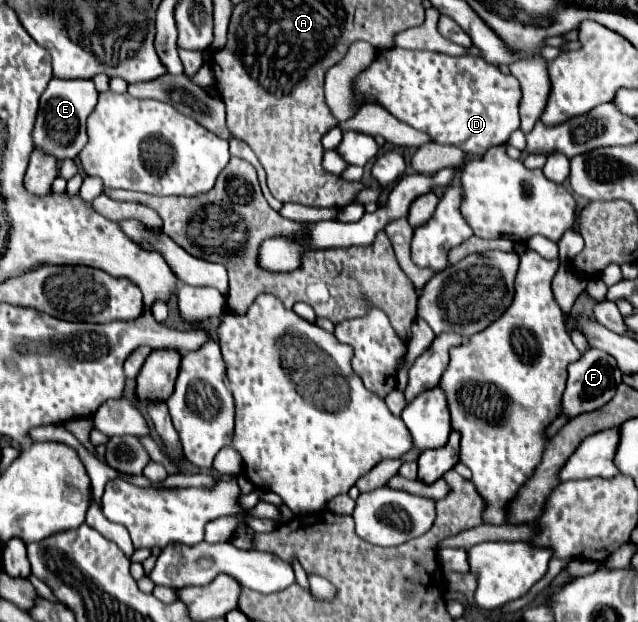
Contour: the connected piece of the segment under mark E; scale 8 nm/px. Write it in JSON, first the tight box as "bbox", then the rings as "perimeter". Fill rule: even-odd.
{"bbox":[34,78,98,160],"perimeter":[[[52,78],[40,98],[40,110],[38,110],[36,128],[34,128],[34,144],[44,148],[46,152],[52,152],[58,160],[76,158],[78,152],[88,142],[86,118],[94,112],[96,102],[98,102],[98,92],[92,80]]]}

